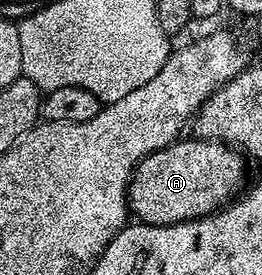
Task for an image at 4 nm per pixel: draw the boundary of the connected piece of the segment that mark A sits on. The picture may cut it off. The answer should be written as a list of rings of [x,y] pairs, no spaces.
[[[181,138],[136,164],[128,182],[128,206],[139,222],[150,227],[165,227],[188,219],[202,219],[237,198],[244,179],[237,152],[216,139],[191,138]]]

